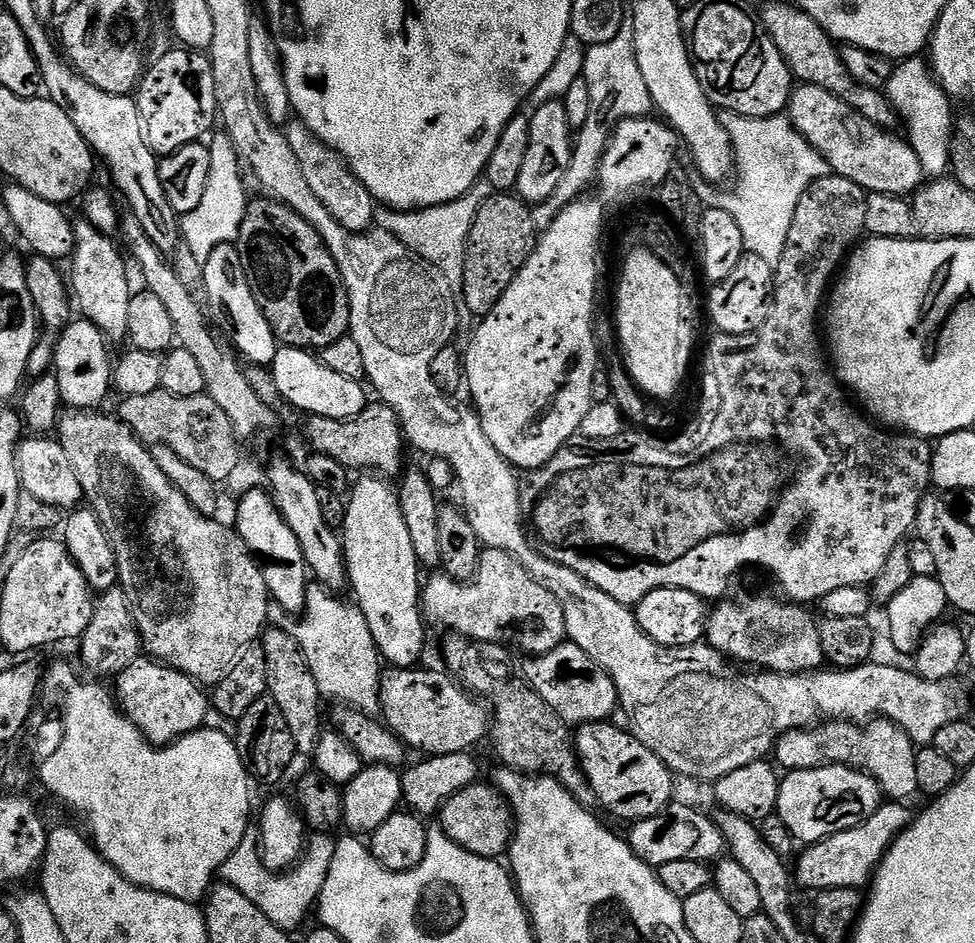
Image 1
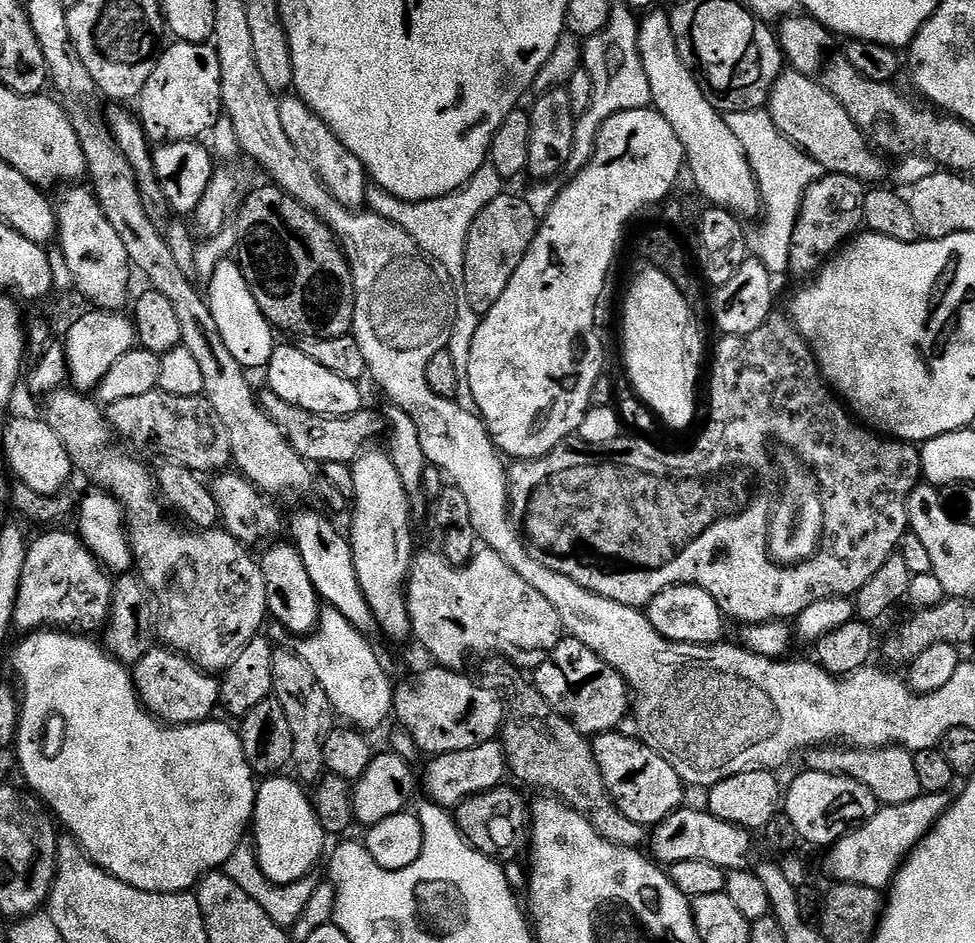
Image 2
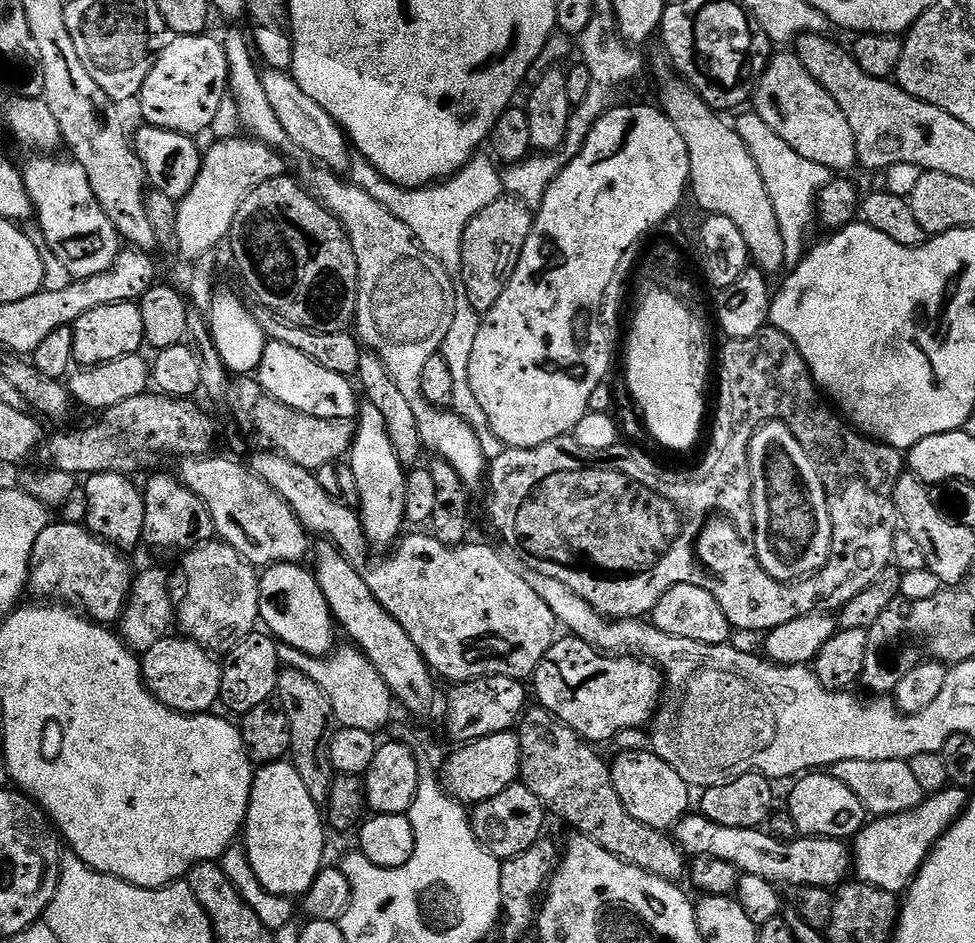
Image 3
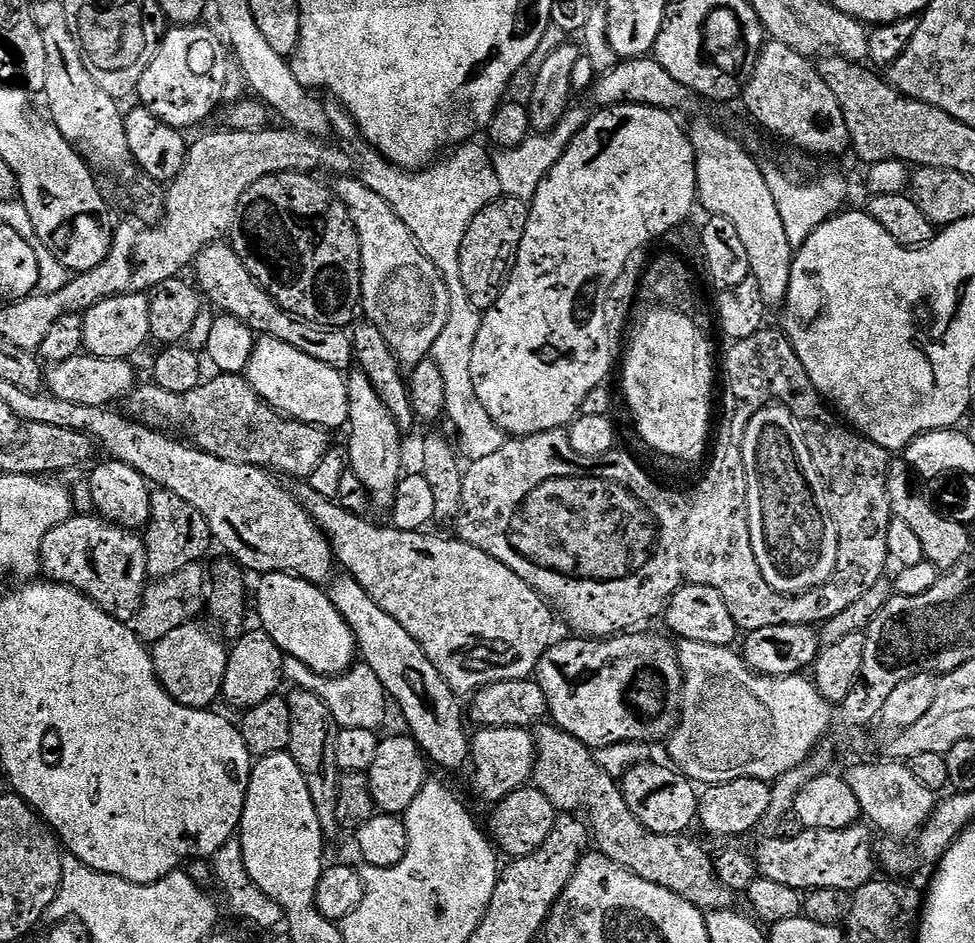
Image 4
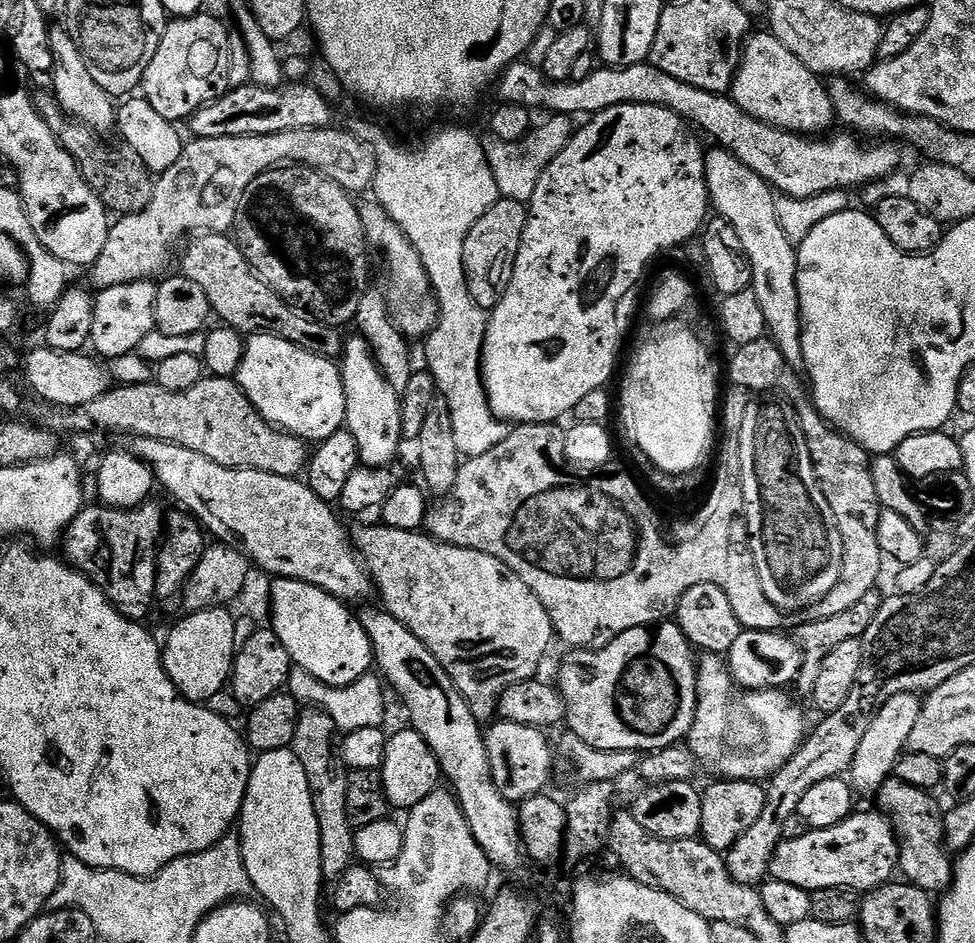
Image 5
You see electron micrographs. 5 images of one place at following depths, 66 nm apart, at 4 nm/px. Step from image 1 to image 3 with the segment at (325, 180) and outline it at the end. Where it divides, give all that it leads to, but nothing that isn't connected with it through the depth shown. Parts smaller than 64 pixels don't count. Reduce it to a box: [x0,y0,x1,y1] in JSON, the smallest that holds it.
[262,68,353,173]

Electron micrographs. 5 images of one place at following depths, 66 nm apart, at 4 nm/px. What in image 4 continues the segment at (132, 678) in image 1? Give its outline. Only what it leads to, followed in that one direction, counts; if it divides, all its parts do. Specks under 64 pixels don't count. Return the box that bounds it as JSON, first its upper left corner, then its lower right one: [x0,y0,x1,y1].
[151,622,229,709]

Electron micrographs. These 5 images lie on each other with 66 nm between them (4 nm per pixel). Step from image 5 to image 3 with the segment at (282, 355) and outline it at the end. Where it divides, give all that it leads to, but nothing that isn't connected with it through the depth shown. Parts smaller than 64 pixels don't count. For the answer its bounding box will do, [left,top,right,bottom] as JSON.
[258,339,358,422]

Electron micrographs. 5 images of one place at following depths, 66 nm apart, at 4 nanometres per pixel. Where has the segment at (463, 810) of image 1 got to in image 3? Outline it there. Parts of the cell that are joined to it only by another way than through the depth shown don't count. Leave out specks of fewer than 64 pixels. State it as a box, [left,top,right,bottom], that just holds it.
[470,782,546,862]

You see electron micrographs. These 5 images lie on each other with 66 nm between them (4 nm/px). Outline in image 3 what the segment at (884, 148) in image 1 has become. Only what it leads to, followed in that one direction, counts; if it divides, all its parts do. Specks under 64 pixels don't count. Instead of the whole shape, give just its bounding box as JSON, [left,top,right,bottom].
[754,50,857,174]

